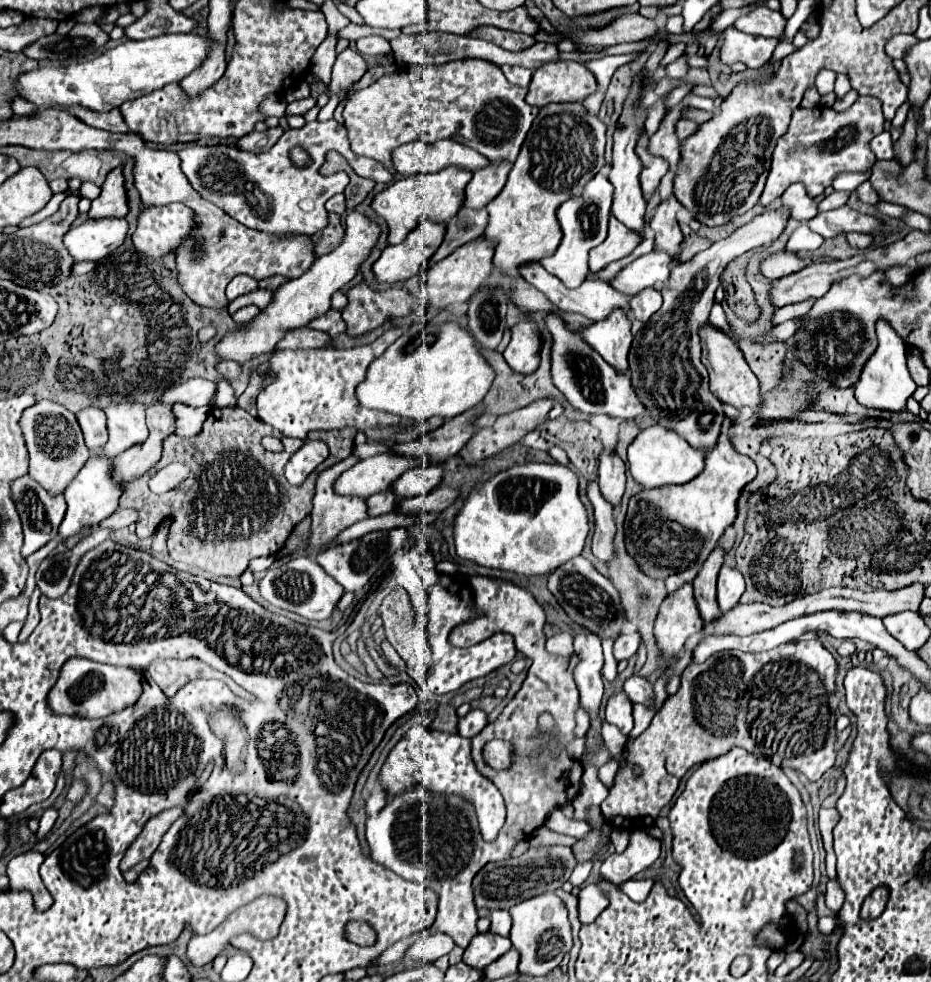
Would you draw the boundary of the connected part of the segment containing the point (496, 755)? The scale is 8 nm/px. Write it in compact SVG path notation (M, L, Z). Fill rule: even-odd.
M493 739L489 743L485 743L483 747L483 757L485 757L485 763L493 769L509 769L511 763L513 763L513 745L511 743L505 743L503 739Z

